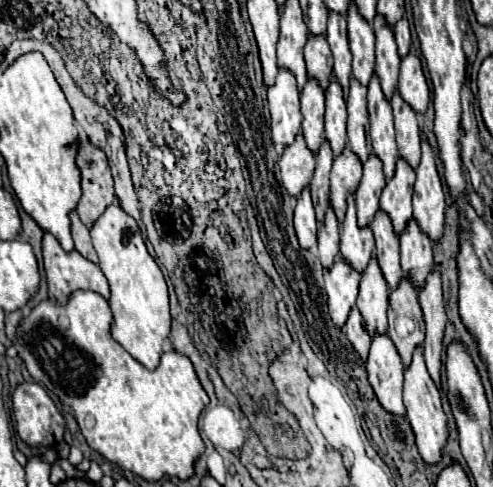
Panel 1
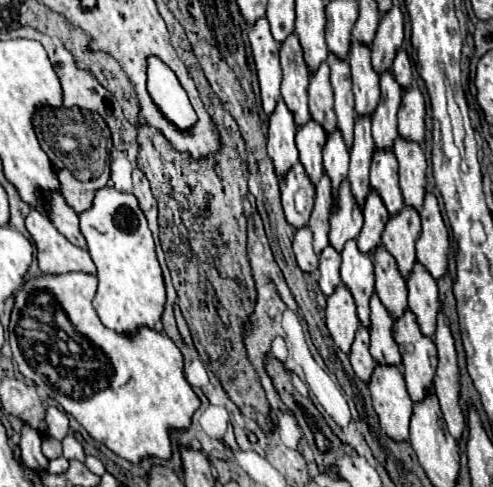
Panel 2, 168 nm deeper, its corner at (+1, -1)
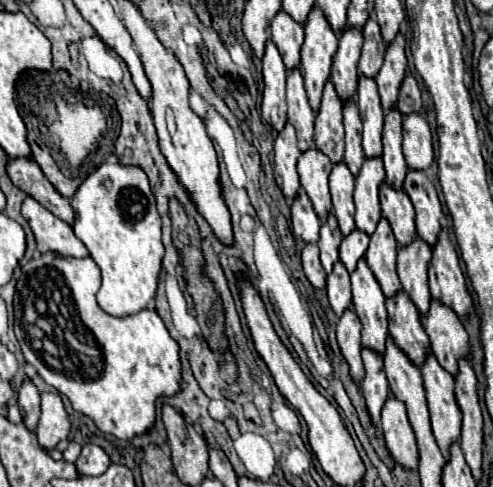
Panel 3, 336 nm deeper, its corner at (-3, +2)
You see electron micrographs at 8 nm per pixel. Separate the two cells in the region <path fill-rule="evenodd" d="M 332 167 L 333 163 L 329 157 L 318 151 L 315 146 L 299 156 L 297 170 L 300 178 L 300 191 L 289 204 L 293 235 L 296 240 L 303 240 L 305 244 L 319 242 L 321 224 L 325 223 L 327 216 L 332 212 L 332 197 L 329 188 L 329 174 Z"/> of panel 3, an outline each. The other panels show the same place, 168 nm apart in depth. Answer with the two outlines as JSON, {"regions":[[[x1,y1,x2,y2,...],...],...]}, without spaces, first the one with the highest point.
{"regions":[[[315,146,299,156,297,170,300,178,300,190,309,196,310,204,322,224,332,212,329,174,333,163,329,157,318,151]],[[300,190,295,199,290,201,290,214,292,232,296,240,303,240,305,244,317,244,319,242,321,222,310,204,309,196]]]}

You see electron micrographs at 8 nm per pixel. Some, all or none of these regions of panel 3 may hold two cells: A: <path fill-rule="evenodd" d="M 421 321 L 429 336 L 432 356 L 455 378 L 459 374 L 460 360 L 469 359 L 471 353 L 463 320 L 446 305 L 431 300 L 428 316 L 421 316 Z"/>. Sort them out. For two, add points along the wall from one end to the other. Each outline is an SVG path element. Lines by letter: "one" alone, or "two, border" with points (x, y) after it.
A: one

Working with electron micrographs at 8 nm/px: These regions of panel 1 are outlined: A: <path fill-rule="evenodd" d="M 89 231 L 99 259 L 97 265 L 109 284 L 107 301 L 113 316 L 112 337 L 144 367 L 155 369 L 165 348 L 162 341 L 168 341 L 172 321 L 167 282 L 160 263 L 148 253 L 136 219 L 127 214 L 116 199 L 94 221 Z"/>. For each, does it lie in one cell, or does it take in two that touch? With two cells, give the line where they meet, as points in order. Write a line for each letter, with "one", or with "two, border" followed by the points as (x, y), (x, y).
A: one

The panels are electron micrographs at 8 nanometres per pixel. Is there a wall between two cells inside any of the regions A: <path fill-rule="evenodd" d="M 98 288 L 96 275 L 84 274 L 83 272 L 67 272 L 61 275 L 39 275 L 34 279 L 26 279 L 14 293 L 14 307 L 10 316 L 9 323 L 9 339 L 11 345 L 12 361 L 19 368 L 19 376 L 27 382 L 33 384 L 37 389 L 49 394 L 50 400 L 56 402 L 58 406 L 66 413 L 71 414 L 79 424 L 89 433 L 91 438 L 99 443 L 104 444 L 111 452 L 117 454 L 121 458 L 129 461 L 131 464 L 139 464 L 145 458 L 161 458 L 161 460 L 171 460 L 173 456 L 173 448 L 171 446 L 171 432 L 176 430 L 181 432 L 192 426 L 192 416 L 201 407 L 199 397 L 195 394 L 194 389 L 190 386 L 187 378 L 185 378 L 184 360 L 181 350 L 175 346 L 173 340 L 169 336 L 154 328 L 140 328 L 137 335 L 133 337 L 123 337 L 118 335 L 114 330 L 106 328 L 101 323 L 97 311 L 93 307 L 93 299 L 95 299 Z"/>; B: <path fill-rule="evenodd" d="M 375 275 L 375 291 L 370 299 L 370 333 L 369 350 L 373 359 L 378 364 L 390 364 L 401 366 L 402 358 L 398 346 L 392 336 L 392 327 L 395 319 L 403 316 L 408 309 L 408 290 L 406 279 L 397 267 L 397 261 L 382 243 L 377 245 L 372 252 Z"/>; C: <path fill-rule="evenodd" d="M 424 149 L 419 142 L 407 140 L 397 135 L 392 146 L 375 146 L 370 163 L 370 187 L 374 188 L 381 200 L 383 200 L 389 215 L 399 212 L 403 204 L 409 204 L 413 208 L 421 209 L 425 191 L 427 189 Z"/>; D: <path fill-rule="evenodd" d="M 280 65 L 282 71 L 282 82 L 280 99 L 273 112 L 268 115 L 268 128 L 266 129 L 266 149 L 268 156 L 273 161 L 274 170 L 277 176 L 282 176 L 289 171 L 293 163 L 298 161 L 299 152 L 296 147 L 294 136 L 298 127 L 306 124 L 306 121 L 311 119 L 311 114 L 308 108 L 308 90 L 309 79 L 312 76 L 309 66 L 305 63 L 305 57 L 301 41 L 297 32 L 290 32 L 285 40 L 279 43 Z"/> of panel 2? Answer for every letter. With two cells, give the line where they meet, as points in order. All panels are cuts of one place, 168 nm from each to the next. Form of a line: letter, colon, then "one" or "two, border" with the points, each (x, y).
A: one
B: two, border (374, 291), (388, 314), (394, 320)
C: two, border (391, 146), (397, 161), (399, 189), (404, 202)
D: two, border (282, 99), (292, 113), (298, 126)

